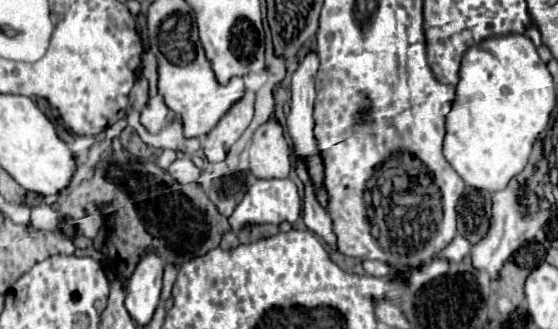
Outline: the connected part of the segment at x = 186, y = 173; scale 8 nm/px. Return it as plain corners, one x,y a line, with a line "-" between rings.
183,155
183,157
177,157
173,163
171,163
171,167
167,169
179,183
193,183
193,181
197,181
199,179
199,175
201,175
201,171
195,167
195,163
187,157
187,155

